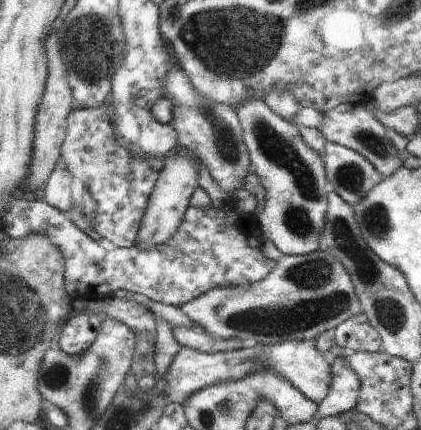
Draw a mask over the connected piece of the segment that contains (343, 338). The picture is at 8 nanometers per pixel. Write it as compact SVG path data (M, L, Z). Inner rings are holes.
M361 312L335 328L334 343L354 352L379 352L381 340L367 316Z

